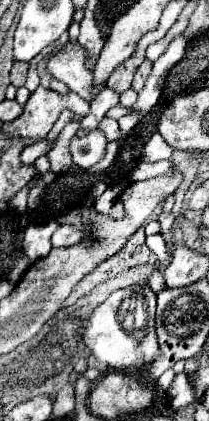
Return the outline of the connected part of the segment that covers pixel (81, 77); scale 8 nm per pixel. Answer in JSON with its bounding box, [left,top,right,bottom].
[47,43,105,103]

